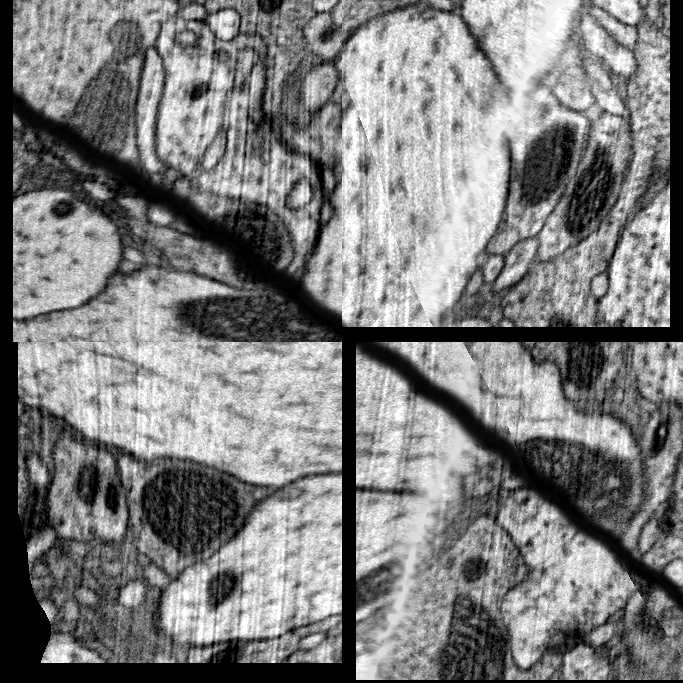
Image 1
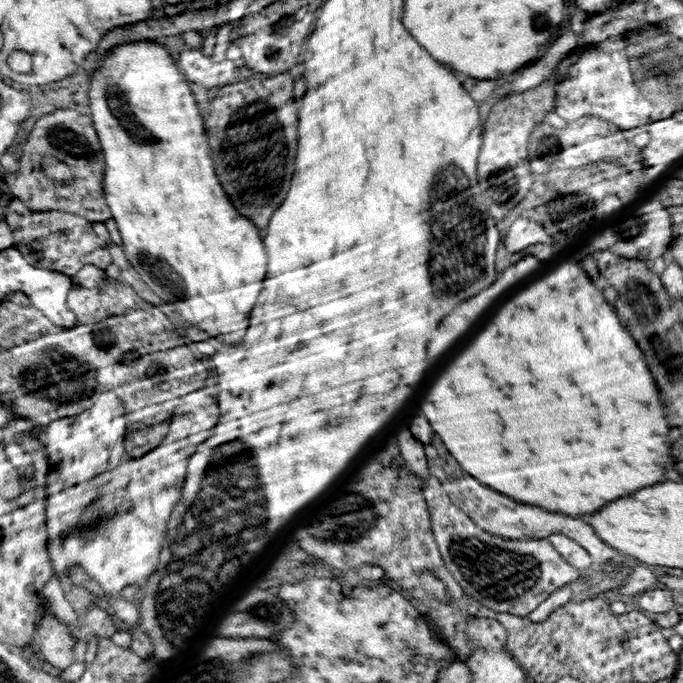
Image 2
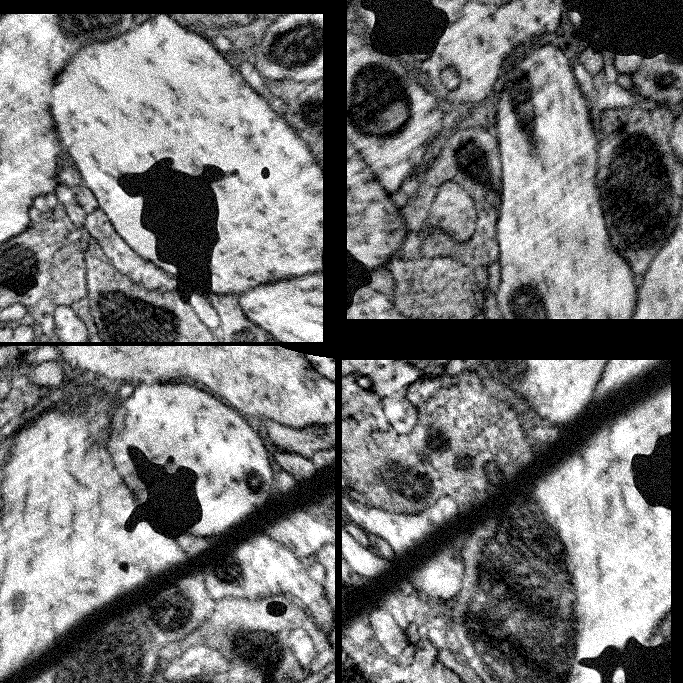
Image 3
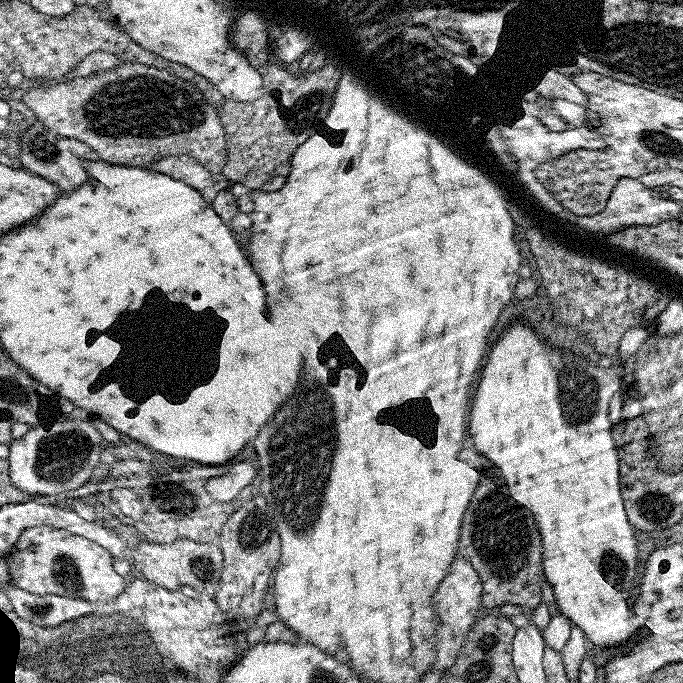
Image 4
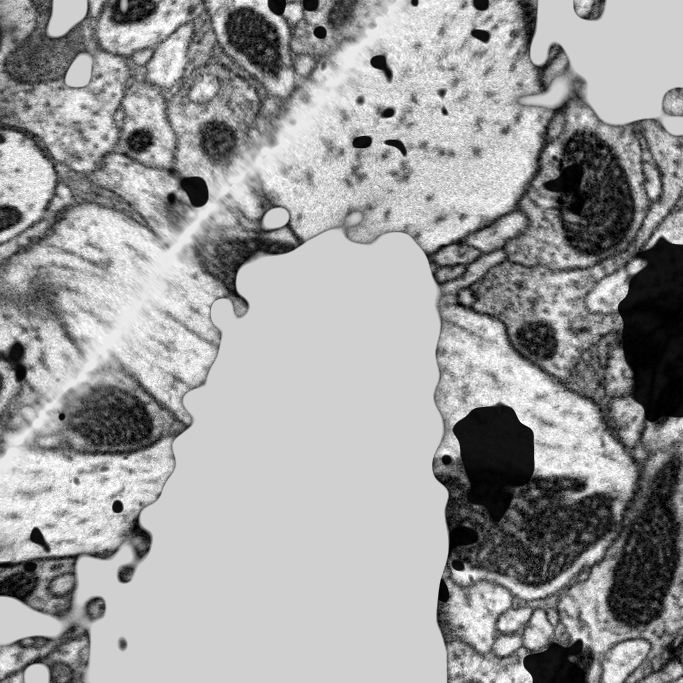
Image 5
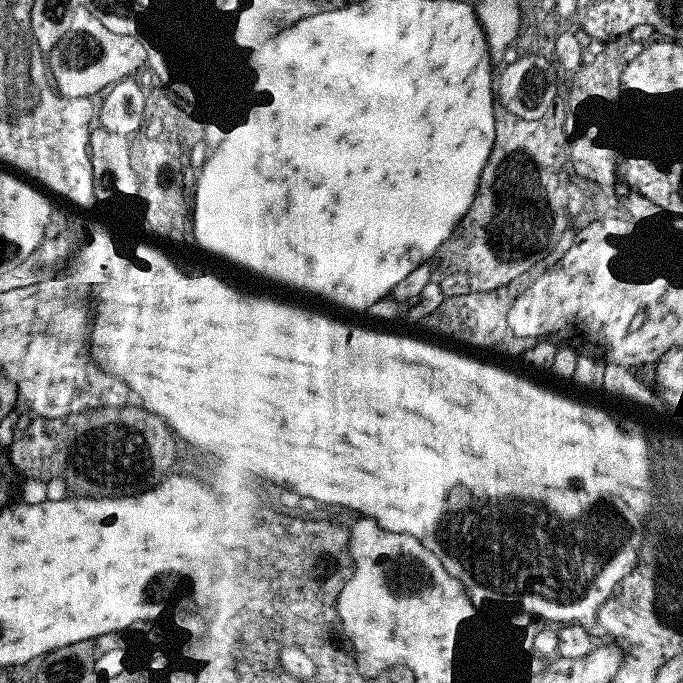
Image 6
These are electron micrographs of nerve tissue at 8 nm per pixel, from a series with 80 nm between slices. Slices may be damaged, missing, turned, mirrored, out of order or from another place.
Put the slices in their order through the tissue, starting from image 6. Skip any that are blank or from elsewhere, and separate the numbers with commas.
6, 5, 4, 3, 2, 1

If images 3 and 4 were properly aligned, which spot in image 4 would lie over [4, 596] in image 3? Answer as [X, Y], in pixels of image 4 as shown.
[435, 532]

